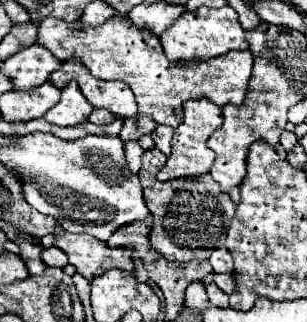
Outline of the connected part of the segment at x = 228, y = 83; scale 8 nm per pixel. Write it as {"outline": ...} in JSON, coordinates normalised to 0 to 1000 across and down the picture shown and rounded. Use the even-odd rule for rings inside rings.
{"outline":[[[143,56],[124,75],[117,137],[156,149],[189,186],[254,180],[300,236],[326,248],[410,255],[450,323],[450,354],[495,366],[515,385],[573,398],[599,360],[593,317],[612,304],[678,304],[704,329],[782,329],[808,286],[808,248],[821,230],[821,161],[743,161],[704,186],[664,186],[664,199],[560,199],[521,143],[508,112],[456,99],[417,56],[358,56],[319,87],[274,81],[261,62],[215,68],[202,56]]]}

